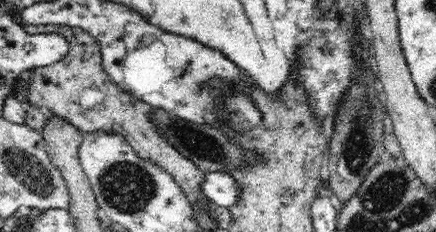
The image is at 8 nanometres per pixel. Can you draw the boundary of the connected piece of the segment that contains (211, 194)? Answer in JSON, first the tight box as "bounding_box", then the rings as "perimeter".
{"bounding_box":[202,172,240,207],"perimeter":[[[210,172],[205,174],[202,184],[206,198],[218,206],[231,207],[240,196],[237,182],[227,172]]]}

